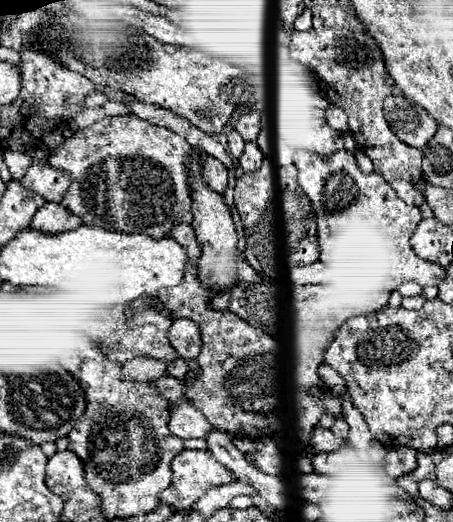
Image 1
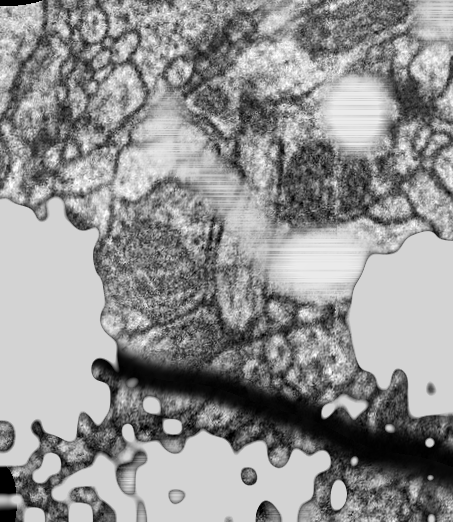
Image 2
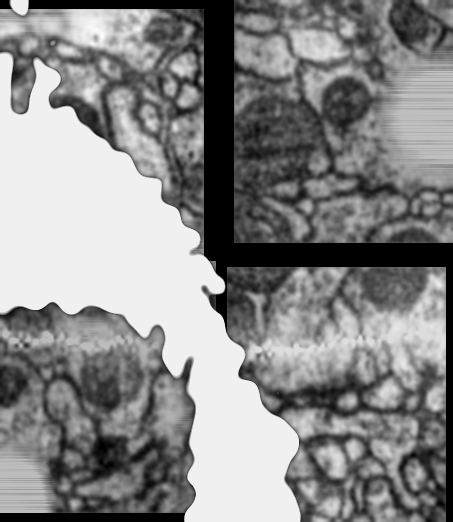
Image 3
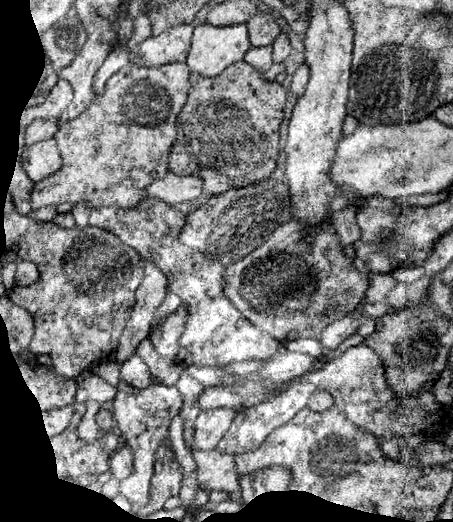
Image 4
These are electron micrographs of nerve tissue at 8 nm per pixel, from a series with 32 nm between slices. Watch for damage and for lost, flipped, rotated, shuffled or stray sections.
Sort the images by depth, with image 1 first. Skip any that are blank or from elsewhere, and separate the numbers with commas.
1, 3, 2, 4

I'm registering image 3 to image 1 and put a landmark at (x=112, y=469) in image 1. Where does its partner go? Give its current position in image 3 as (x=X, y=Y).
(x=103, y=395)

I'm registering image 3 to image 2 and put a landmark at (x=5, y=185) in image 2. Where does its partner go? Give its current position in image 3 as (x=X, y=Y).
(x=399, y=42)

